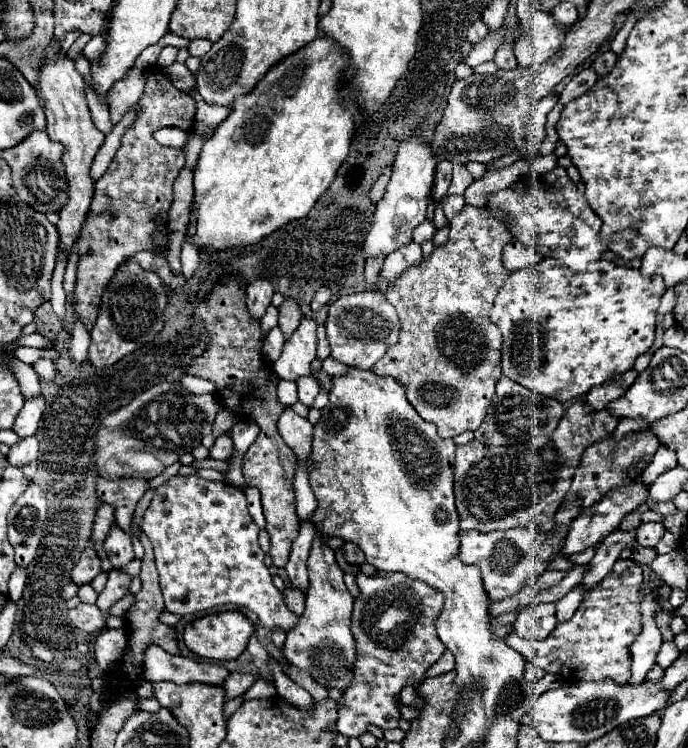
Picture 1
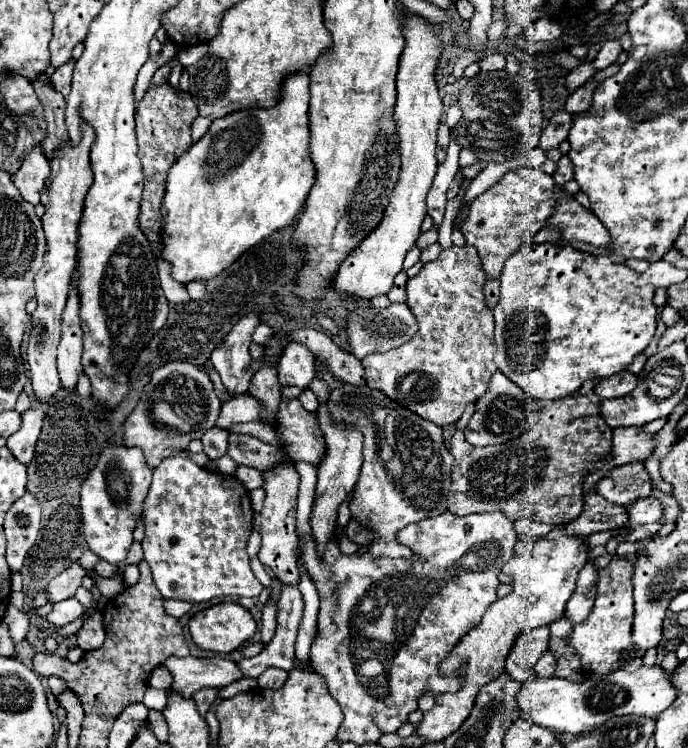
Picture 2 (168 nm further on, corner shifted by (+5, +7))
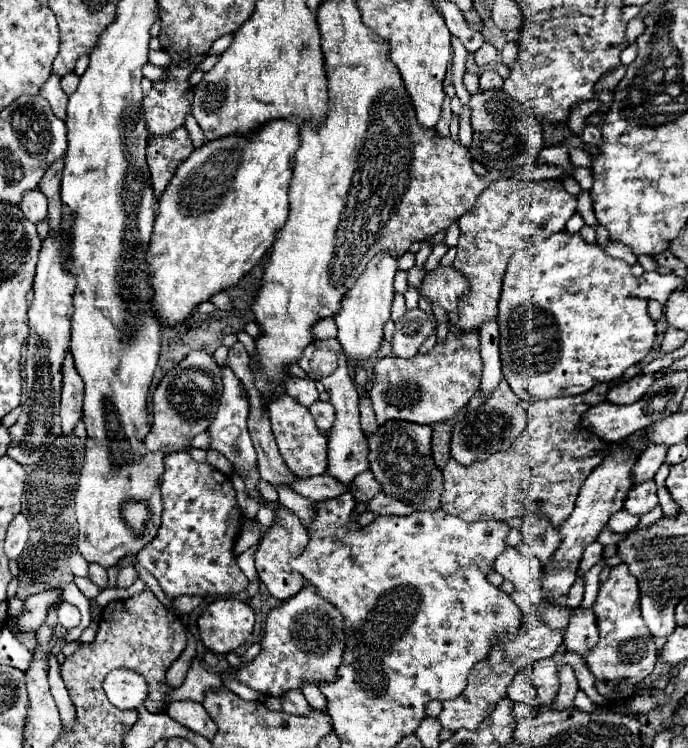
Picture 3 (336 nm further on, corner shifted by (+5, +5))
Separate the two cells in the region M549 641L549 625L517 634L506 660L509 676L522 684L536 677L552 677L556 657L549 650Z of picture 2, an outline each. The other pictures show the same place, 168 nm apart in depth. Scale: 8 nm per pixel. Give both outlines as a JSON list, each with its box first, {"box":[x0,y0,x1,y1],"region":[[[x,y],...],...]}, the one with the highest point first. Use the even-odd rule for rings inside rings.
[{"box":[505,625,549,684],"region":[[[549,625],[517,634],[506,660],[505,670],[509,676],[522,684],[536,678],[536,663],[542,657],[542,653],[549,649],[549,641]]]},{"box":[535,649,556,677],"region":[[[548,649],[545,653],[542,653],[542,657],[540,657],[538,663],[536,663],[535,672],[537,677],[552,677],[555,666],[556,657],[552,654],[552,651]]]}]

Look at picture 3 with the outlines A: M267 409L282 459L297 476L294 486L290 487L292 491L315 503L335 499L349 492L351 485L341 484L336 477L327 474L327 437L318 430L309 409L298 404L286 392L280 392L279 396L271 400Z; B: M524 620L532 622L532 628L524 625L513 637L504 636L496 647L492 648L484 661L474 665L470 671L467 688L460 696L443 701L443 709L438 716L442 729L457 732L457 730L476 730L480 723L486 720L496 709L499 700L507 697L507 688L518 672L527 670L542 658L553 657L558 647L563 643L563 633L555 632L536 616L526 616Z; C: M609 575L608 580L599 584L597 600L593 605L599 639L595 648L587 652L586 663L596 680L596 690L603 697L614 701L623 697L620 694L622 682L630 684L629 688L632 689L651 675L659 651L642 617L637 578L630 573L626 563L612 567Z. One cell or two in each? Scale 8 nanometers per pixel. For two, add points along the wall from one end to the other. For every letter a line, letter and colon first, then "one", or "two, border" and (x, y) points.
A: two, border (326, 472), (312, 475), (309, 478), (297, 478)
B: one
C: one

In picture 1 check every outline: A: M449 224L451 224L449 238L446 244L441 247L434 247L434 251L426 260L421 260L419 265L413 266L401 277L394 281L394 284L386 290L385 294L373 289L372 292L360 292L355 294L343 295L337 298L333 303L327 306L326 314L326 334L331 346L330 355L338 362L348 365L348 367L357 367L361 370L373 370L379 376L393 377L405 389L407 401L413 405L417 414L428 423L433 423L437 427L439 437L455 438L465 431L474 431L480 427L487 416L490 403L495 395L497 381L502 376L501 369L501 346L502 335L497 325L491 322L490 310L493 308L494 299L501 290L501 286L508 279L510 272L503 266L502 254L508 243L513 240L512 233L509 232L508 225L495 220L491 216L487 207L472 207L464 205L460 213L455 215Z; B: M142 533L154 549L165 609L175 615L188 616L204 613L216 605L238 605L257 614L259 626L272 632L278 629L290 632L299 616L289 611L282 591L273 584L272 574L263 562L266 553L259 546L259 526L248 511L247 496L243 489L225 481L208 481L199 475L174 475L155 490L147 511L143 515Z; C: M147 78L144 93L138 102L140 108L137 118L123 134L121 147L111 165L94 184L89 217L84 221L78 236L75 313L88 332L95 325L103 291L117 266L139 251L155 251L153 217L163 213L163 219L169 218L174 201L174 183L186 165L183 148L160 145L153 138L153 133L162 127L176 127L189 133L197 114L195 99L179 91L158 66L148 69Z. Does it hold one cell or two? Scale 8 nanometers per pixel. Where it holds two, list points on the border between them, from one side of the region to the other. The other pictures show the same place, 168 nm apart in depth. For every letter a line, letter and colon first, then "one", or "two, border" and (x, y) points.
A: two, border (384, 294), (396, 310), (399, 320), (399, 338), (371, 367), (372, 369)
B: one
C: one

